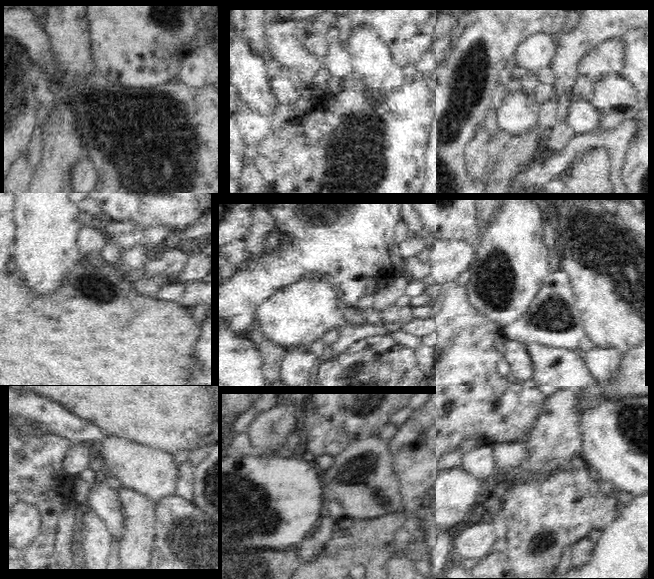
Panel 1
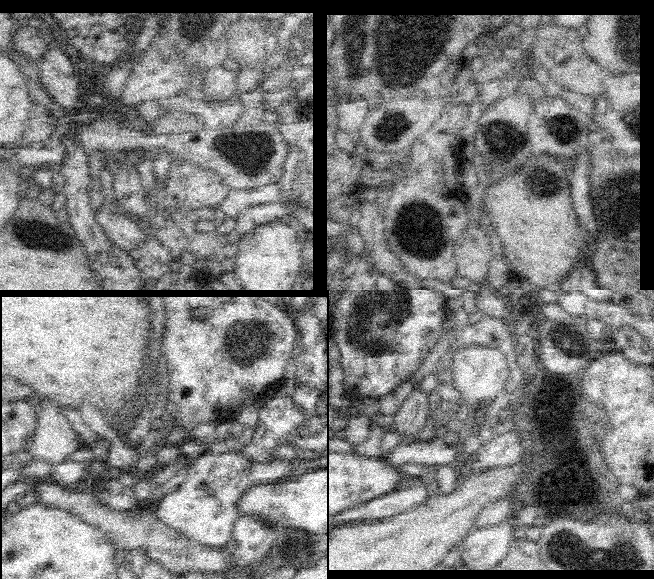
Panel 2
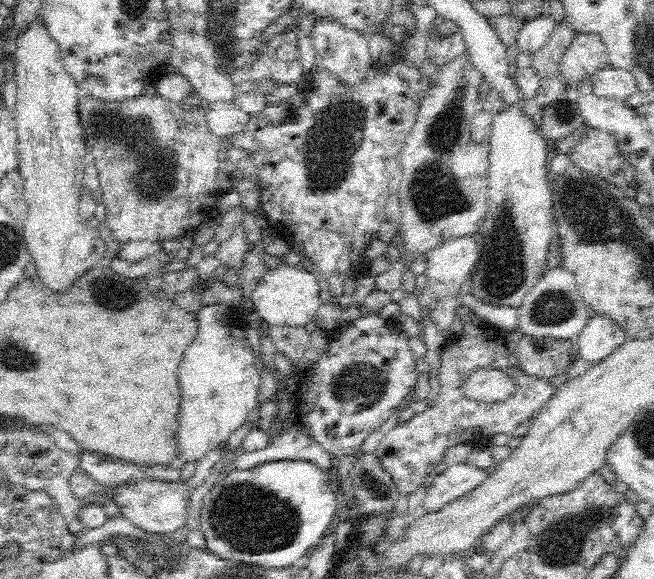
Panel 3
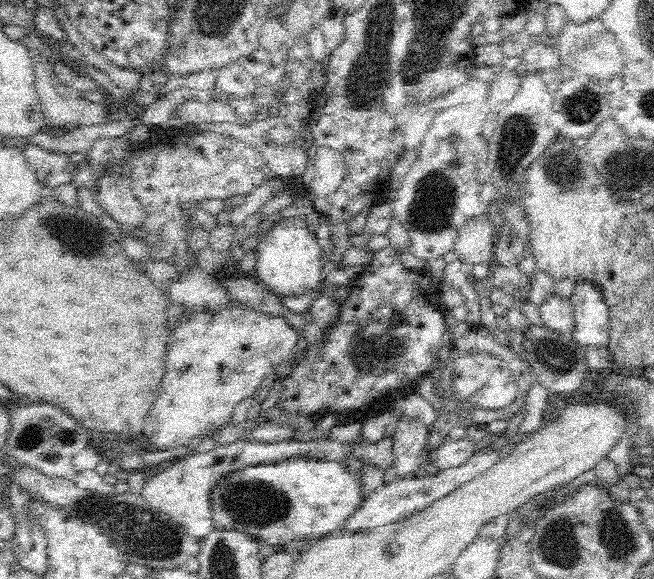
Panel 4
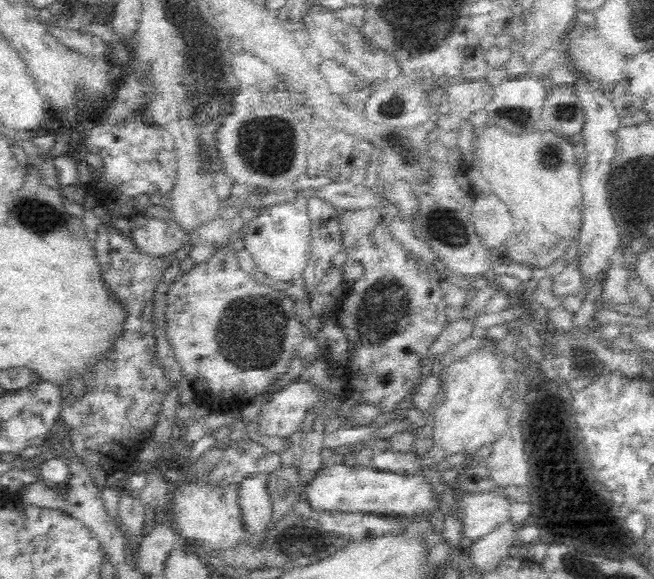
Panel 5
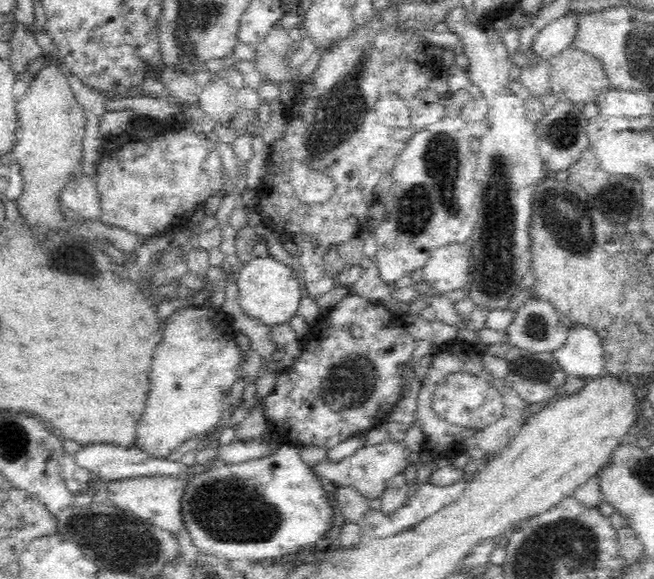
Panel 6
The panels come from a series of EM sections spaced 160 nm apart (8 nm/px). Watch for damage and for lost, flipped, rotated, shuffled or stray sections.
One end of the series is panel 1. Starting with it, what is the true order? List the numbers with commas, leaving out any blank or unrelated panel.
1, 3, 6, 4, 2, 5

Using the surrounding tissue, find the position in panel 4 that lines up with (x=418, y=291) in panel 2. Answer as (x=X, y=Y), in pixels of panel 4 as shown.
(x=423, y=294)

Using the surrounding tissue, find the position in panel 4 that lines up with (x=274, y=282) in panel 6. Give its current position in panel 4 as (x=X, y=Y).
(x=300, y=263)

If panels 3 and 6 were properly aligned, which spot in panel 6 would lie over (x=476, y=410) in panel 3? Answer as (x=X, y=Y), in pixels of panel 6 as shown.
(x=457, y=426)

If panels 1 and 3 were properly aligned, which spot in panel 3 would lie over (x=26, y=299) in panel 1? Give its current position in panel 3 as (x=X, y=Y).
(x=50, y=322)

